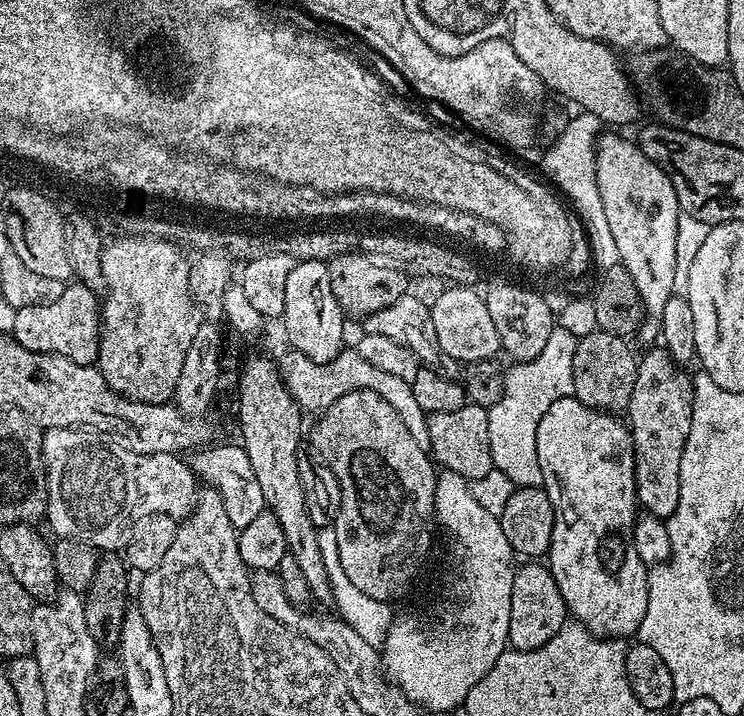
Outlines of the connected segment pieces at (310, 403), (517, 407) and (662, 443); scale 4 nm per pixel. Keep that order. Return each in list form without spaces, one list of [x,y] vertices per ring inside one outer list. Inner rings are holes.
[[[288,350],[284,357],[279,357],[278,367],[284,385],[296,399],[297,406],[305,413],[323,412],[334,402],[338,402],[342,394],[350,394],[354,390],[374,390],[382,398],[386,398],[386,402],[390,402],[394,410],[398,410],[402,422],[406,422],[406,430],[414,434],[414,442],[418,442],[418,446],[430,449],[429,413],[424,412],[422,406],[418,406],[412,385],[402,382],[402,378],[397,378],[394,374],[386,374],[386,370],[378,370],[378,366],[366,362],[366,358],[362,358],[362,354],[358,354],[355,350],[341,350],[333,360],[325,364],[306,358],[306,354],[301,352]]]
[[[553,327],[546,347],[538,358],[513,363],[504,373],[502,398],[488,409],[490,454],[493,469],[506,474],[516,488],[543,488],[542,466],[538,466],[538,422],[542,414],[564,396],[572,395],[572,367],[577,336],[562,327]]]
[[[662,346],[645,352],[637,361],[634,389],[626,409],[635,454],[636,499],[649,515],[667,520],[680,499],[682,450],[693,421],[693,379]]]

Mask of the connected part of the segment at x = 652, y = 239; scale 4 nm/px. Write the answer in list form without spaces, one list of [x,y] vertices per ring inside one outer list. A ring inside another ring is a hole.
[[[601,135],[596,142],[596,177],[598,194],[602,194],[602,210],[606,210],[606,222],[614,233],[620,263],[634,278],[640,301],[644,307],[644,319],[638,329],[638,337],[644,346],[651,345],[660,335],[662,314],[666,302],[676,292],[674,286],[674,245],[678,239],[680,203],[672,185],[672,178],[659,168],[646,154],[642,154],[635,139],[624,136]]]

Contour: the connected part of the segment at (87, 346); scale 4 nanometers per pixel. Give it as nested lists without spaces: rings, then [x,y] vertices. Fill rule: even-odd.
[[[69,283],[62,298],[46,302],[46,306],[22,306],[15,309],[11,313],[12,339],[31,352],[53,352],[79,364],[95,365],[100,359],[102,304],[86,285],[76,283]]]

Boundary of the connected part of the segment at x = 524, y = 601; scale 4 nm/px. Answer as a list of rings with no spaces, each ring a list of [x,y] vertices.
[[[540,562],[521,563],[514,574],[514,594],[510,594],[509,645],[518,652],[541,648],[546,642],[550,642],[550,638],[554,638],[554,634],[558,634],[569,616],[552,571]]]

